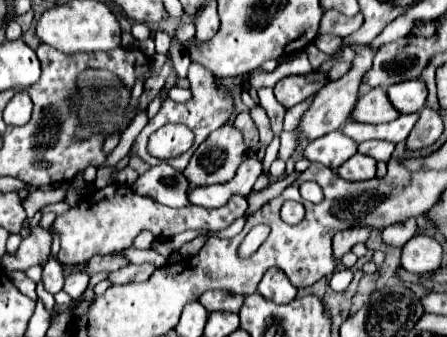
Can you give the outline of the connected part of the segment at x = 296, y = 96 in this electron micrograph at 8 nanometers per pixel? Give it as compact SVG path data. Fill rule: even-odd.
M324 72L286 76L274 86L274 94L282 106L290 108L290 106L296 106L296 104L304 102L306 98L314 96L322 86L326 86L326 82L330 82L330 80L328 80L328 74L324 74Z

